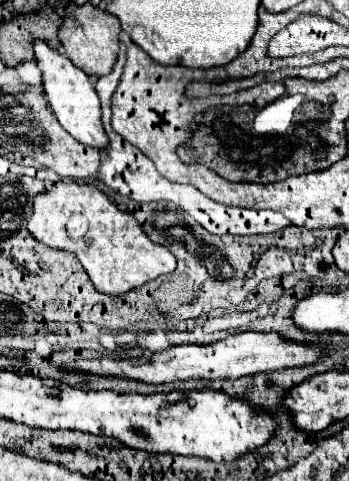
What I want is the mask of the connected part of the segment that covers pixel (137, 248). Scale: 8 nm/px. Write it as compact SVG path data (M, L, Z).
M61 180L51 190L37 194L33 208L35 212L29 220L33 238L51 248L73 252L93 286L103 294L125 294L175 270L175 256L165 246L151 242L139 222L129 212L119 210L95 186Z

